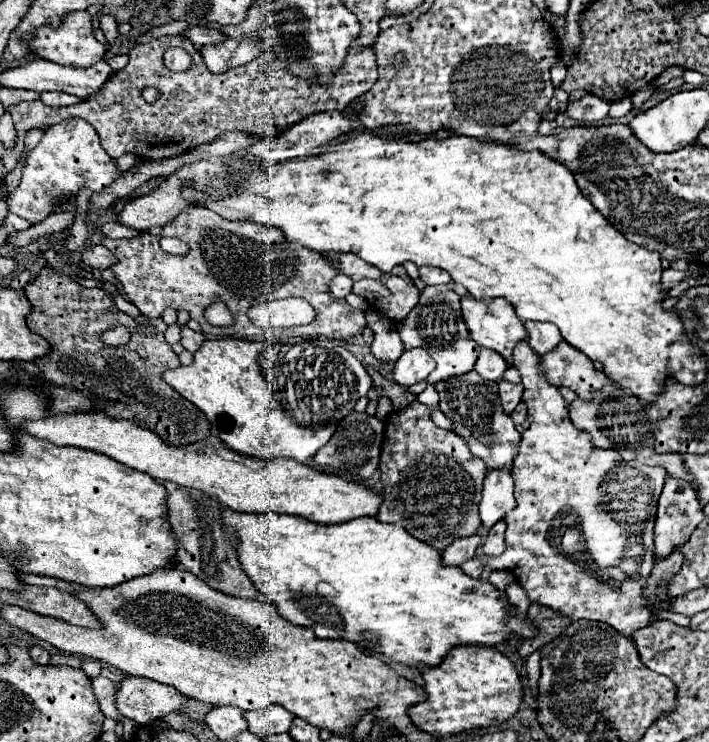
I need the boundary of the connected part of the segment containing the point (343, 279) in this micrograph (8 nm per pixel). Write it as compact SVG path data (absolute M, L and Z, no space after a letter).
M338 274L334 280L332 280L332 284L330 284L330 294L334 296L334 298L344 298L346 294L350 294L352 292L352 278L348 278L348 276L344 276L344 274Z

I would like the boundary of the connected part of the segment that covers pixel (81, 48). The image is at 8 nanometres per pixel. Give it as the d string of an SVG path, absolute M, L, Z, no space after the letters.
M88 12L68 14L68 18L64 18L64 24L58 30L50 26L36 30L36 38L30 42L30 48L36 56L44 60L50 60L62 66L82 66L82 68L96 64L106 54L106 46L100 44L92 34L92 18Z

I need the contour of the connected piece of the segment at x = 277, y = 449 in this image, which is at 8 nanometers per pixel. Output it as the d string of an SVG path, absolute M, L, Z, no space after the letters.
M236 338L206 340L194 354L194 362L166 370L162 376L186 400L196 404L210 420L210 432L230 450L252 458L292 458L308 462L336 430L336 424L354 410L358 398L366 396L372 380L360 360L344 344L326 338L274 338L248 342Z

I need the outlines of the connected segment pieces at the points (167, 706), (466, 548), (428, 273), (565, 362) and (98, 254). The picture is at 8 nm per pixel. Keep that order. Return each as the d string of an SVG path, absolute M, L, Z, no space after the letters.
M126 676L116 684L114 700L122 716L144 726L184 708L188 698L168 684L160 684L142 676Z
M468 536L464 540L456 540L456 544L450 544L442 552L442 564L444 566L460 566L474 558L474 550L480 544L480 536Z
M422 266L420 268L420 278L426 284L448 284L452 280L448 276L448 272L444 272L442 268L436 268L436 266Z
M564 340L548 356L542 356L542 370L548 376L550 384L556 384L558 388L566 386L574 390L582 400L590 400L594 392L602 390L604 384L618 388L616 382L612 382L592 366L592 360L588 356L584 356Z
M90 246L90 250L82 254L82 262L90 268L104 270L104 268L110 268L116 262L116 258L104 246Z

